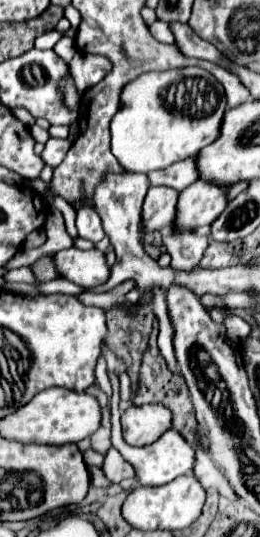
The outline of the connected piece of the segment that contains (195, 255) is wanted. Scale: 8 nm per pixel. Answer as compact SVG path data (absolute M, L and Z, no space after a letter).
M163 235L163 245L171 255L171 267L177 271L195 271L209 245L205 235Z

